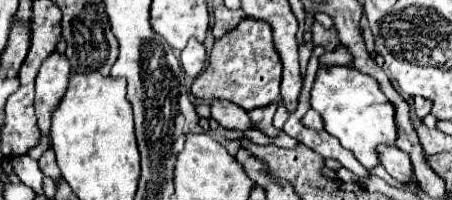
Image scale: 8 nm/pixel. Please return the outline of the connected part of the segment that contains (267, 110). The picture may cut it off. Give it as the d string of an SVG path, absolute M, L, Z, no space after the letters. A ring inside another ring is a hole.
M277 104L263 106L263 108L255 108L255 110L251 110L251 112L249 112L251 122L253 122L261 132L265 132L265 134L267 134L267 136L271 136L271 138L275 138L275 136L279 134L279 130L275 130L275 128L273 128L273 124L271 124L275 110L277 110Z

